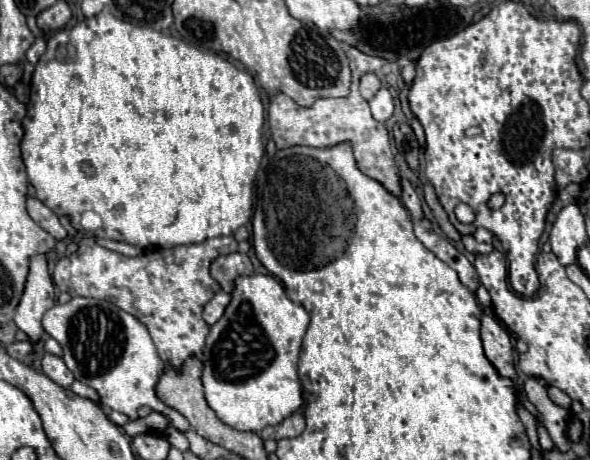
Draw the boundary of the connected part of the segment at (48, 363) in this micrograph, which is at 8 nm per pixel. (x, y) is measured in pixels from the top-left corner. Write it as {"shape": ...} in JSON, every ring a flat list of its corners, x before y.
{"shape":[[48,352,42,356,42,372,62,388,70,388,70,384,74,382,74,374,70,374,62,358]]}

